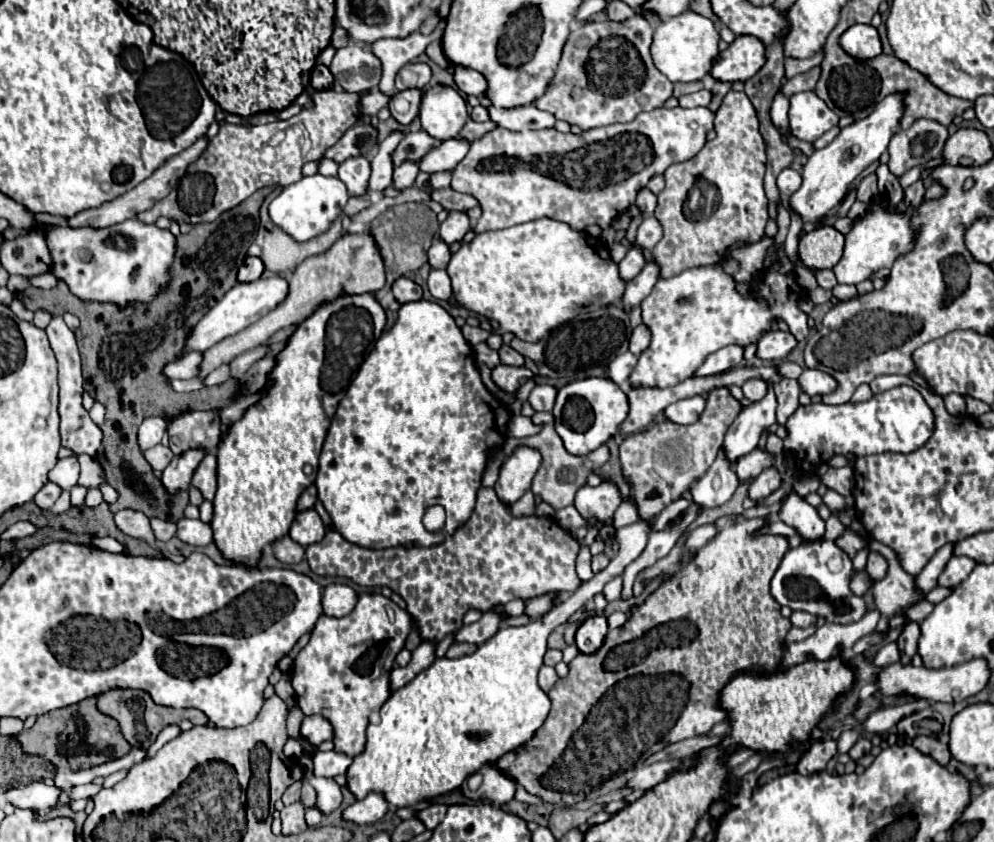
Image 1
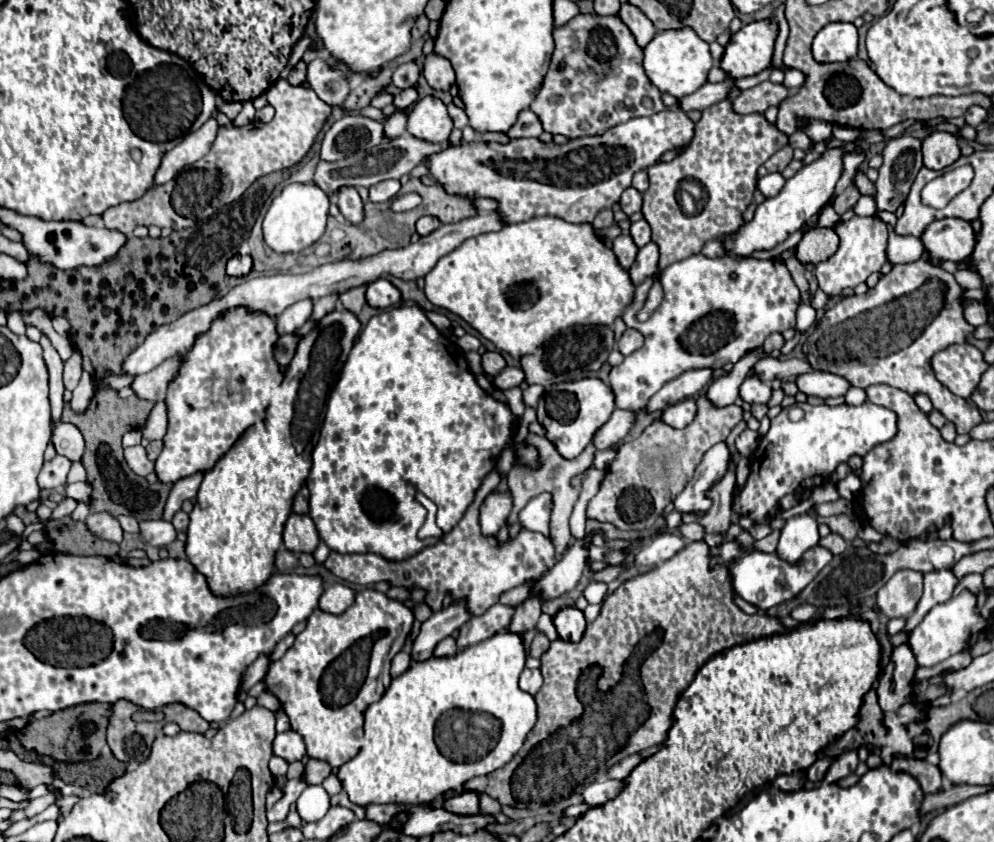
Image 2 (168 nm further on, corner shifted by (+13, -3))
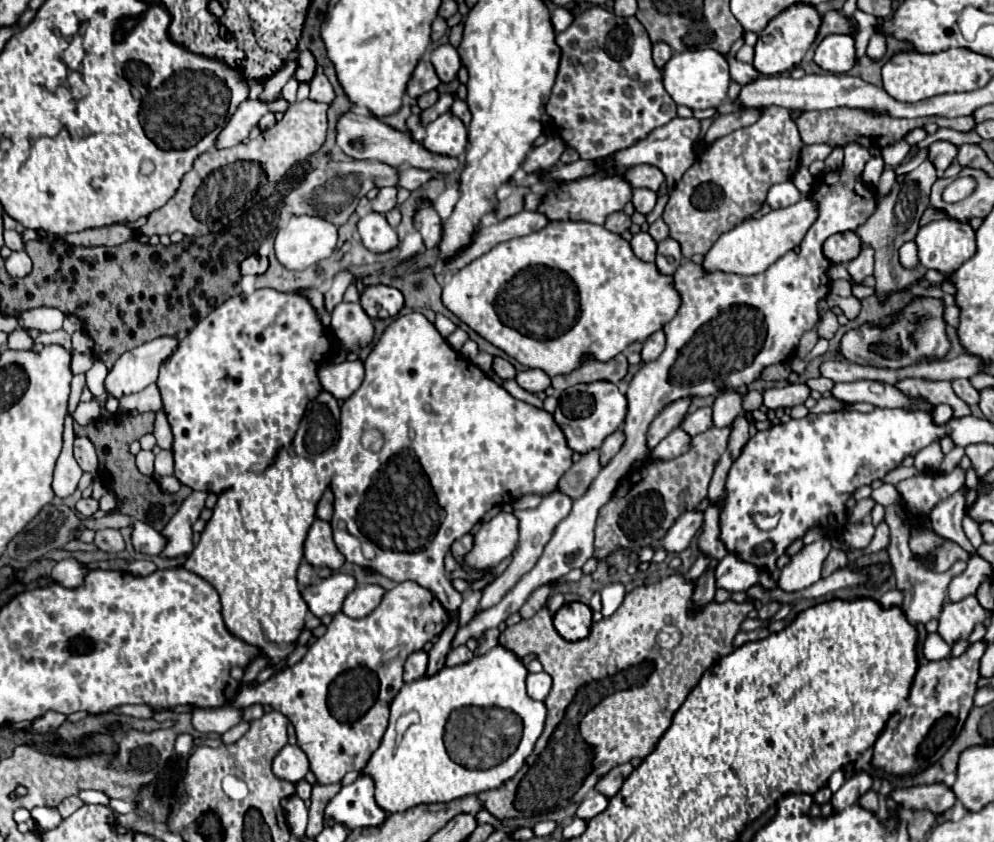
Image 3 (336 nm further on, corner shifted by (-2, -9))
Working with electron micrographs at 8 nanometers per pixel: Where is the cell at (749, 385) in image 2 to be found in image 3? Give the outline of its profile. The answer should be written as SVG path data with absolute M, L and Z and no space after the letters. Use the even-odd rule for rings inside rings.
M789 384L789 386L773 386L763 392L763 406L769 410L777 408L793 408L803 404L809 396L809 386L805 384Z

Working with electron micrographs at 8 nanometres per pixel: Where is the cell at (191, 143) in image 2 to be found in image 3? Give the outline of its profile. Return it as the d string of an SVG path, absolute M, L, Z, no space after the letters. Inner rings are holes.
M283 98L269 102L269 104L263 104L259 100L241 102L237 112L231 116L227 126L221 130L219 138L215 140L215 148L223 150L223 148L231 148L243 142L249 136L251 128L261 120L265 112L285 112L285 110L287 110L287 102Z

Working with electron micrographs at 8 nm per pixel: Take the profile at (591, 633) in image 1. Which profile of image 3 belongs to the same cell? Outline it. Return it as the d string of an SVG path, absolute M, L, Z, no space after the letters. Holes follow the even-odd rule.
M581 602L565 604L555 616L553 616L555 630L569 642L579 642L587 638L591 632L591 608Z

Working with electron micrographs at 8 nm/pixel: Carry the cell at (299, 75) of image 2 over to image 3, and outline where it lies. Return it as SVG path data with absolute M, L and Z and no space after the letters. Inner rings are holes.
M301 52L299 54L299 68L295 72L295 78L299 82L311 82L311 78L315 76L315 68L317 68L317 64L315 64L313 54L311 52Z

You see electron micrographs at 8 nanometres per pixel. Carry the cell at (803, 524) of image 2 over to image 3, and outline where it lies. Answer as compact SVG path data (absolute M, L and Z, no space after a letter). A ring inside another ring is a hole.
M827 538L805 544L795 556L791 556L789 564L781 570L779 588L785 592L797 592L819 582L821 568L829 550L831 550L831 542Z

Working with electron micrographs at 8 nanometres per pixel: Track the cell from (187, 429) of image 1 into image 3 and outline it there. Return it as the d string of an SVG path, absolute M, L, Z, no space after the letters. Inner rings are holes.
M161 450L155 458L155 478L173 474L173 452L171 450Z

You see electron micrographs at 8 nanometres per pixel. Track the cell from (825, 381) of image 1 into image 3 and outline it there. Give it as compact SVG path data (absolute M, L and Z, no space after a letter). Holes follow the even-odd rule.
M871 380L859 382L839 382L833 386L831 394L843 404L869 402L879 408L905 408L905 410L931 410L925 400L911 400L903 396L895 386Z

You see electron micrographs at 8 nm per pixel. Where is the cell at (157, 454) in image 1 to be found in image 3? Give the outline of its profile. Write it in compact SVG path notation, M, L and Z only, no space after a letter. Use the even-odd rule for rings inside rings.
M141 450L141 452L137 454L137 468L139 468L139 472L145 474L145 476L155 476L153 460L155 460L155 454L153 454L153 452Z

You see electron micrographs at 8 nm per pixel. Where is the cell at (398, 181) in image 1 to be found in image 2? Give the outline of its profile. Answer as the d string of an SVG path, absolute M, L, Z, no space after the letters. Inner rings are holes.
M384 180L384 182L374 184L370 188L370 196L368 198L374 204L384 204L384 202L392 200L398 194L398 190L400 190L400 182L398 180Z

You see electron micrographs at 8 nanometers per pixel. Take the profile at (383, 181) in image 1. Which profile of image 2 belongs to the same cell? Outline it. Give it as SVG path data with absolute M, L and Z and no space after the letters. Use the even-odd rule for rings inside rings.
M398 110L396 114L392 114L384 124L384 132L388 132L388 136L392 138L402 136L406 132L406 112Z

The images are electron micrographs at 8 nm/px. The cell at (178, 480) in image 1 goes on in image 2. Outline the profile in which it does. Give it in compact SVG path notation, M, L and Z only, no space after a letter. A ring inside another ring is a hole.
M238 306L238 308L230 308L230 310L224 310L212 324L210 324L210 328L206 330L206 332L202 332L202 334L198 334L196 336L196 340L194 340L194 344L188 348L188 352L184 352L182 354L182 358L180 358L180 368L178 368L178 374L172 378L172 382L168 384L168 388L166 388L166 412L168 412L168 432L166 432L166 436L164 436L164 450L162 450L162 454L158 456L158 460L156 460L156 474L158 474L158 478L162 480L162 482L178 482L178 480L182 480L182 478L186 478L186 476L192 476L192 474L196 474L196 472L210 472L212 470L212 466L238 442L238 438L260 418L264 418L266 416L266 408L268 408L268 404L270 404L270 398L272 398L272 394L274 394L274 388L278 388L280 386L280 382L284 380L284 372L280 370L280 366L278 366L278 362L276 362L276 358L274 358L274 348L276 348L276 342L278 342L278 332L276 332L276 320L272 318L272 316L268 316L268 314L264 314L264 312L250 312L248 308L244 308L244 306Z

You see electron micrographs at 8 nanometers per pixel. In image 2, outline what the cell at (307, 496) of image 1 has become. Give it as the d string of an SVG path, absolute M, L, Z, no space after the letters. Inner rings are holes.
M302 486L302 490L296 494L294 498L294 512L296 514L308 514L308 498L310 498L310 492L306 486Z

